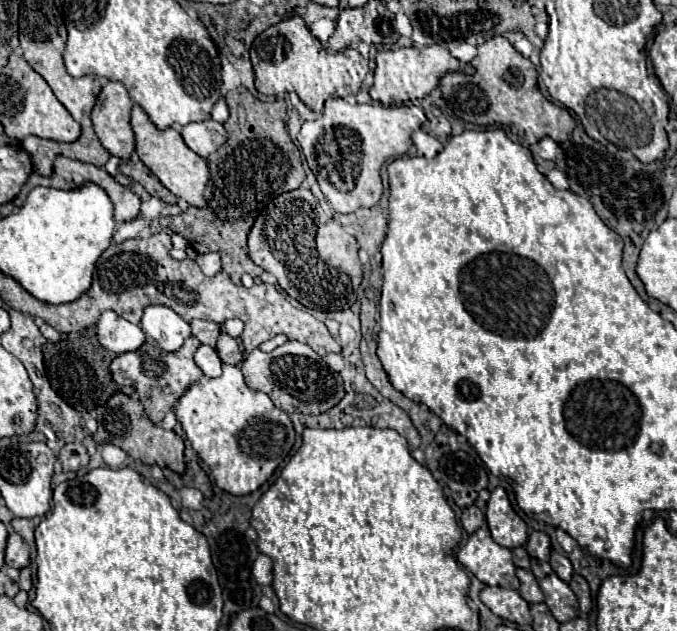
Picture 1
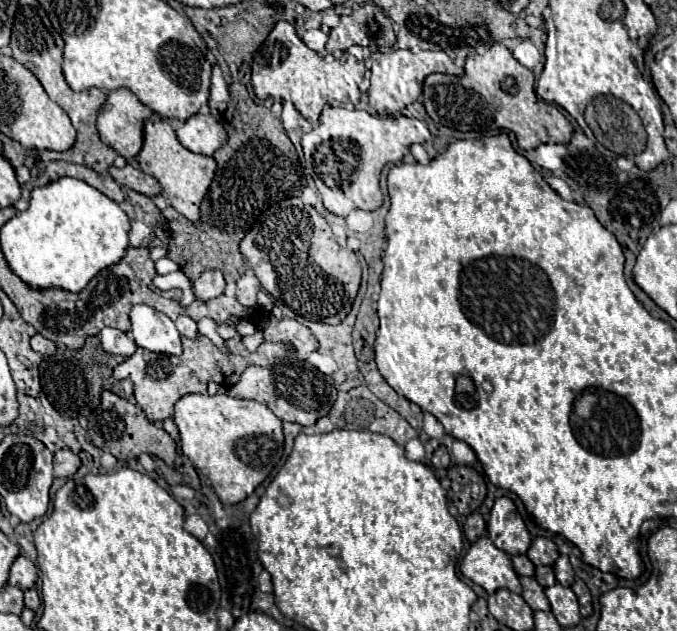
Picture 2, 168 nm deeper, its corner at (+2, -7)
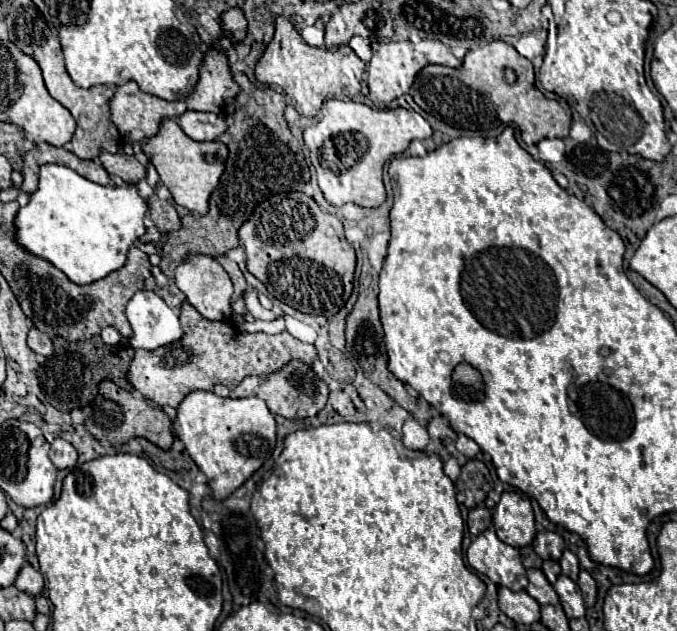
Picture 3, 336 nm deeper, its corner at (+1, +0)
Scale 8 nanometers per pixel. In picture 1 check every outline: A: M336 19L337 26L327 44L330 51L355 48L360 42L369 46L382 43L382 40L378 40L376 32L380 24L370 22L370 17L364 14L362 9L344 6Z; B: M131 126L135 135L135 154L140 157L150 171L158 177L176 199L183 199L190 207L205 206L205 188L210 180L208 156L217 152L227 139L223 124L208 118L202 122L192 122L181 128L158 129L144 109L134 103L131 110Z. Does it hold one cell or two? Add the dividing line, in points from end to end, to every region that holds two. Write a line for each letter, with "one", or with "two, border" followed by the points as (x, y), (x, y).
A: one
B: two, border (180, 128), (183, 141), (206, 159)

